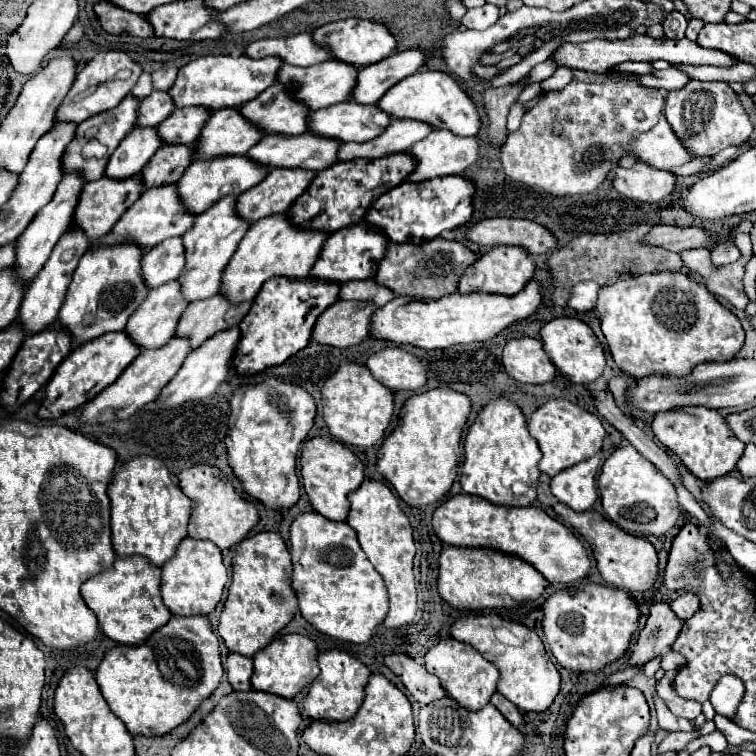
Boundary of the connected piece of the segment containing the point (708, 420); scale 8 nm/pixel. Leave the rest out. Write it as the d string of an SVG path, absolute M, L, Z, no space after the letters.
M701 405L657 413L651 427L655 431L655 437L667 449L671 449L685 463L685 467L701 481L711 481L715 477L729 475L745 449L745 443L741 443L733 435L733 431L725 425L723 417L717 411Z

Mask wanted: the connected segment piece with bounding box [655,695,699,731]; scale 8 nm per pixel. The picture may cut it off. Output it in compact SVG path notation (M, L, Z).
M655 695L655 707L657 707L657 719L659 719L659 727L665 731L685 731L685 729L699 729L695 727L693 721L687 719L679 719L675 717L669 707Z

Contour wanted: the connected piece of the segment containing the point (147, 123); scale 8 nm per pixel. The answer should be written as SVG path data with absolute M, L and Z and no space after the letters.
M153 91L149 97L141 99L137 125L141 125L141 127L157 127L175 109L177 109L175 107L175 101L173 101L173 97L167 91Z

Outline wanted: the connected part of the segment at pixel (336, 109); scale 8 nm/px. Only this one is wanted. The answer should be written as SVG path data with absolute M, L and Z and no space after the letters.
M353 99L313 111L309 131L315 135L365 143L379 137L389 127L393 117L377 105L361 105Z

